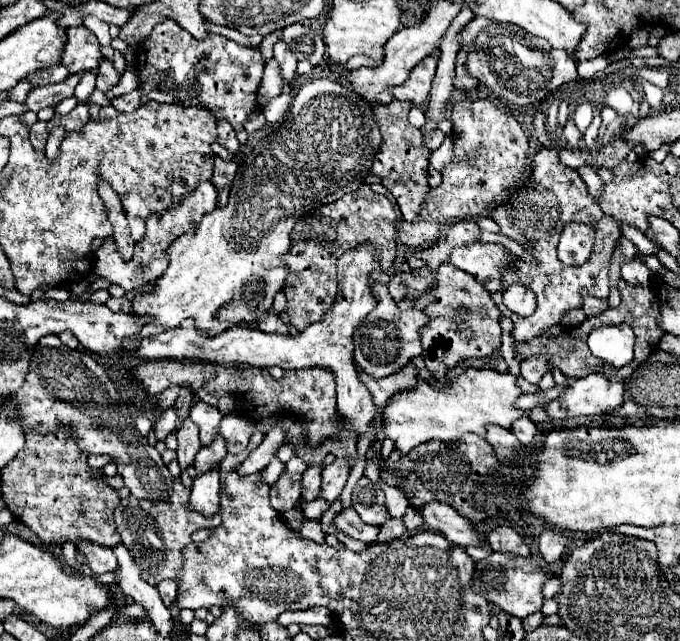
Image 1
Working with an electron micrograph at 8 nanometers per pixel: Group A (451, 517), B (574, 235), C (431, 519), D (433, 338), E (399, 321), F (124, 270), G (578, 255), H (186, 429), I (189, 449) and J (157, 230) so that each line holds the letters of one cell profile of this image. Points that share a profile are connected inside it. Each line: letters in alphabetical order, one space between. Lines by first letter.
A C
B G
D
E
F J
H I

